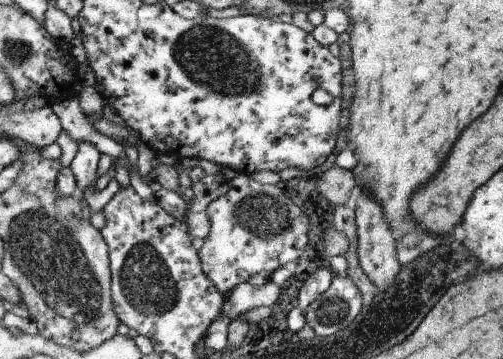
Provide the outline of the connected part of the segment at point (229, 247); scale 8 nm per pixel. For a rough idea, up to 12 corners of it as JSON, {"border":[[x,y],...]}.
{"border":[[242,173],[206,206],[202,272],[230,292],[297,260],[306,214]]}

